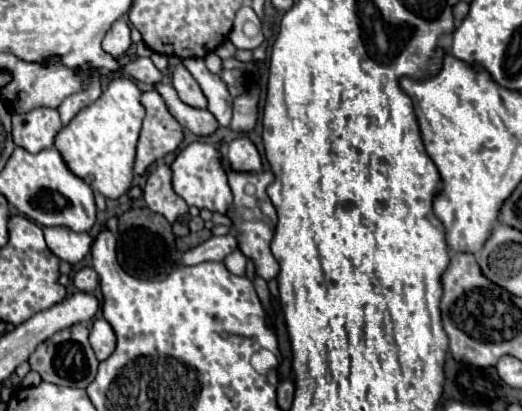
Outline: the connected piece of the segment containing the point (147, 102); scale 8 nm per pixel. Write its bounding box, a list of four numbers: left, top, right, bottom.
[135,90,183,176]

